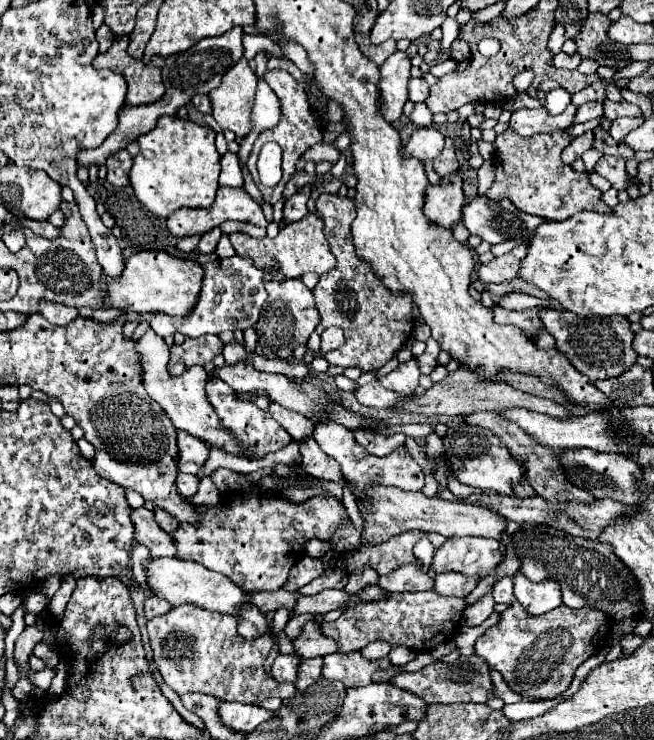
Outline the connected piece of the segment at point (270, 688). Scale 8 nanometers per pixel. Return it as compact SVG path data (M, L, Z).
M196 605L174 607L168 615L148 621L148 635L164 681L178 695L208 693L222 701L260 703L270 697L285 700L296 694L294 684L274 681L264 673L264 659L268 655L266 639L272 639L272 635L248 641L238 635L236 617L208 613L206 609L196 609Z

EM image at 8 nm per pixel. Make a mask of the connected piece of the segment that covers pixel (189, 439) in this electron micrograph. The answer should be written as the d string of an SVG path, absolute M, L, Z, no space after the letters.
M178 431L178 445L180 445L180 473L200 473L200 469L208 461L210 445L184 431Z

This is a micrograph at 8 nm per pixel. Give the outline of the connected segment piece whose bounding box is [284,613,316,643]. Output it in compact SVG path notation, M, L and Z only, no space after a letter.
M306 613L306 615L298 615L298 617L292 617L288 623L286 623L286 627L284 627L284 633L286 633L286 637L290 639L290 643L294 643L298 637L300 637L300 633L302 633L302 627L308 623L308 621L314 621L314 613Z

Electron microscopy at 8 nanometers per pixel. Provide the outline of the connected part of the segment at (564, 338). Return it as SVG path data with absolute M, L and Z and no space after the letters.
M542 309L542 323L546 325L546 331L556 339L556 349L564 353L572 367L584 373L590 383L596 379L618 377L636 363L638 355L632 349L634 331L630 329L630 321L626 317L578 317L568 311Z

